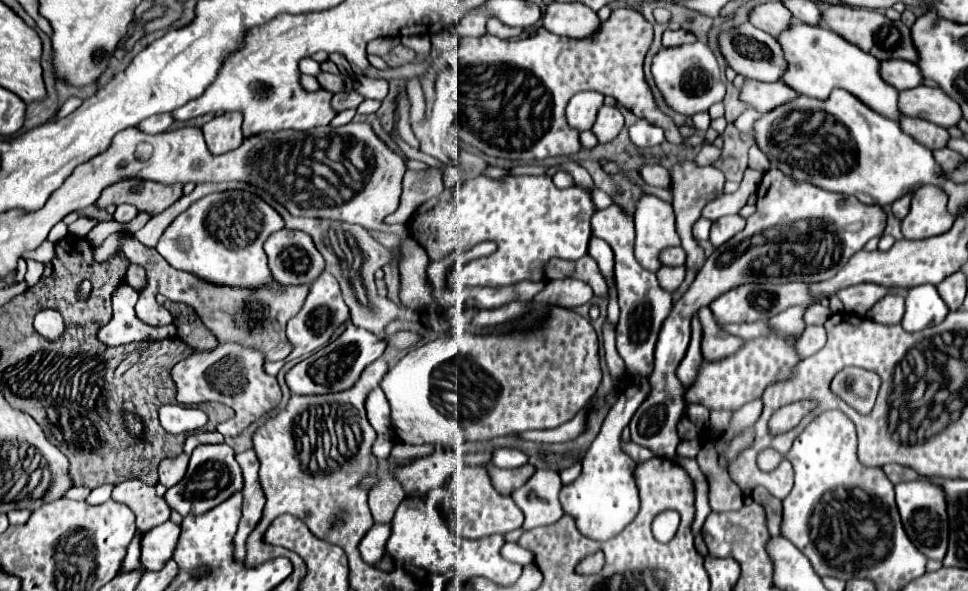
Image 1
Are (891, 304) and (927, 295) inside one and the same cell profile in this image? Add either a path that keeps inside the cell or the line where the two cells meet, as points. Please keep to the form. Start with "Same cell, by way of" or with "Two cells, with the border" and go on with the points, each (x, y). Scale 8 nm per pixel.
Two cells, with the border (900, 324), (905, 311), (904, 295)

